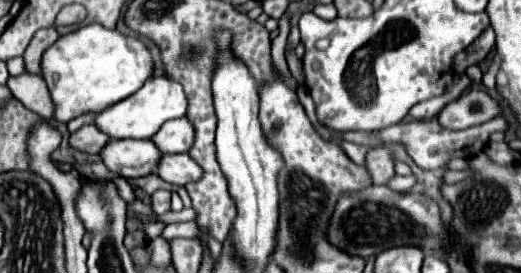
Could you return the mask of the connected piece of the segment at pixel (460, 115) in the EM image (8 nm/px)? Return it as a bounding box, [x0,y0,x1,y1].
[438,90,500,130]

